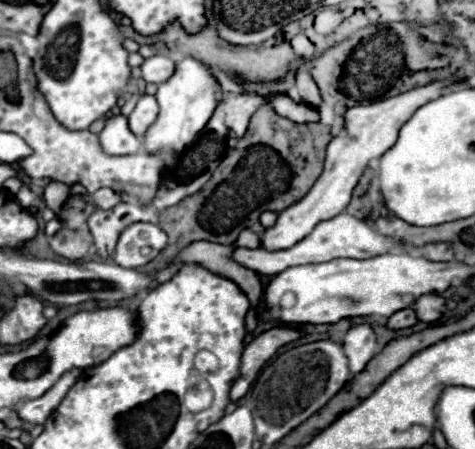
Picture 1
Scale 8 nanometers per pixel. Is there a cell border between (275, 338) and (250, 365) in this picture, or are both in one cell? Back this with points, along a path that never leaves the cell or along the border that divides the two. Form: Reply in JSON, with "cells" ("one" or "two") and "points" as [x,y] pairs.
{"cells":"one","points":[[260,352]]}

